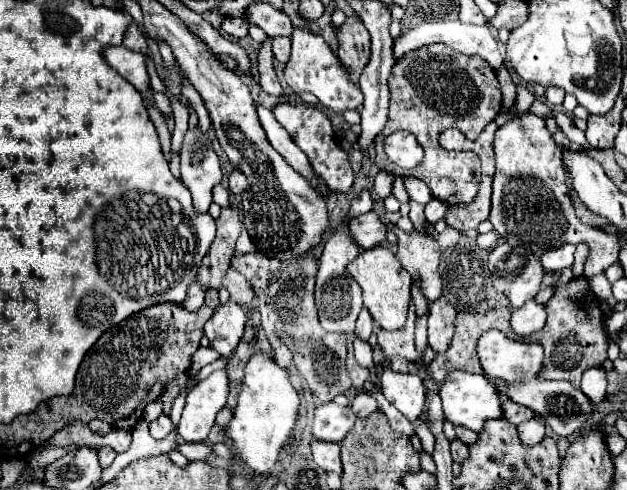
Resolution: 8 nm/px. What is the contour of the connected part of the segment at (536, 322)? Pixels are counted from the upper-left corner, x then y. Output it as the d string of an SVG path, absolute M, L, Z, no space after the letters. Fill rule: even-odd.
M527 301L523 307L513 309L511 327L517 335L531 335L531 333L543 329L545 319L547 319L545 305L539 305L535 301Z

